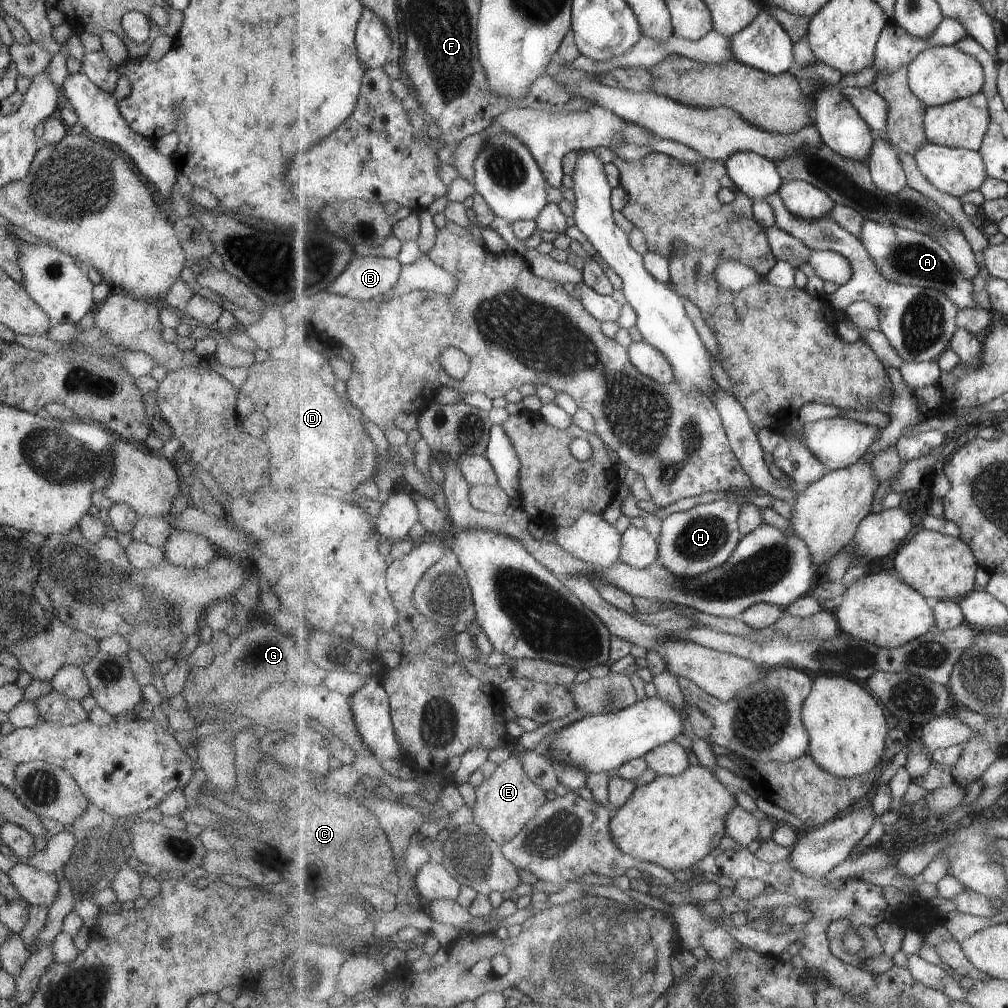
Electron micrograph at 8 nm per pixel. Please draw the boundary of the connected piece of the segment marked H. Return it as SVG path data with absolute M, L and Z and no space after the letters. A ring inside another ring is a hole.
M739 497L733 501L722 499L669 515L662 522L659 536L661 554L656 564L665 566L673 574L689 578L725 564L744 538L738 522L744 501Z

